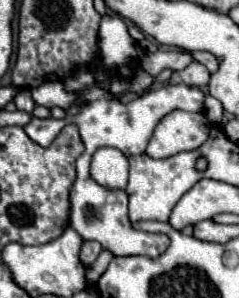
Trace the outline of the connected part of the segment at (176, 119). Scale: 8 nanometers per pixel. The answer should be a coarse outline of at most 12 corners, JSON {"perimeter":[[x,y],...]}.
{"perimeter":[[172,111],[146,149],[154,159],[194,151],[210,133],[204,113]]}

